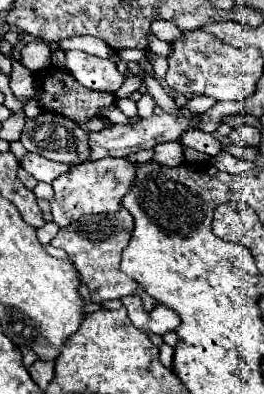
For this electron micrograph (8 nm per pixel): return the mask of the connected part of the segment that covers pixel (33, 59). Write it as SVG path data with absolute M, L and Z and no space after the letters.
M33 39L23 47L21 63L31 71L39 71L39 69L45 69L49 65L51 55L53 55L53 49L51 49L51 45L47 41Z

